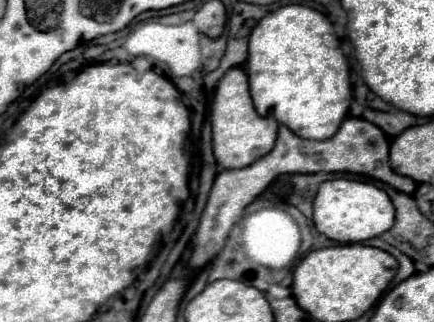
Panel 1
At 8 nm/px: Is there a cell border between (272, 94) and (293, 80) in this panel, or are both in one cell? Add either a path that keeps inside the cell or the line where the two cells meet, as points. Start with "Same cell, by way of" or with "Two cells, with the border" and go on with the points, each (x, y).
Same cell, by way of (282, 85)

